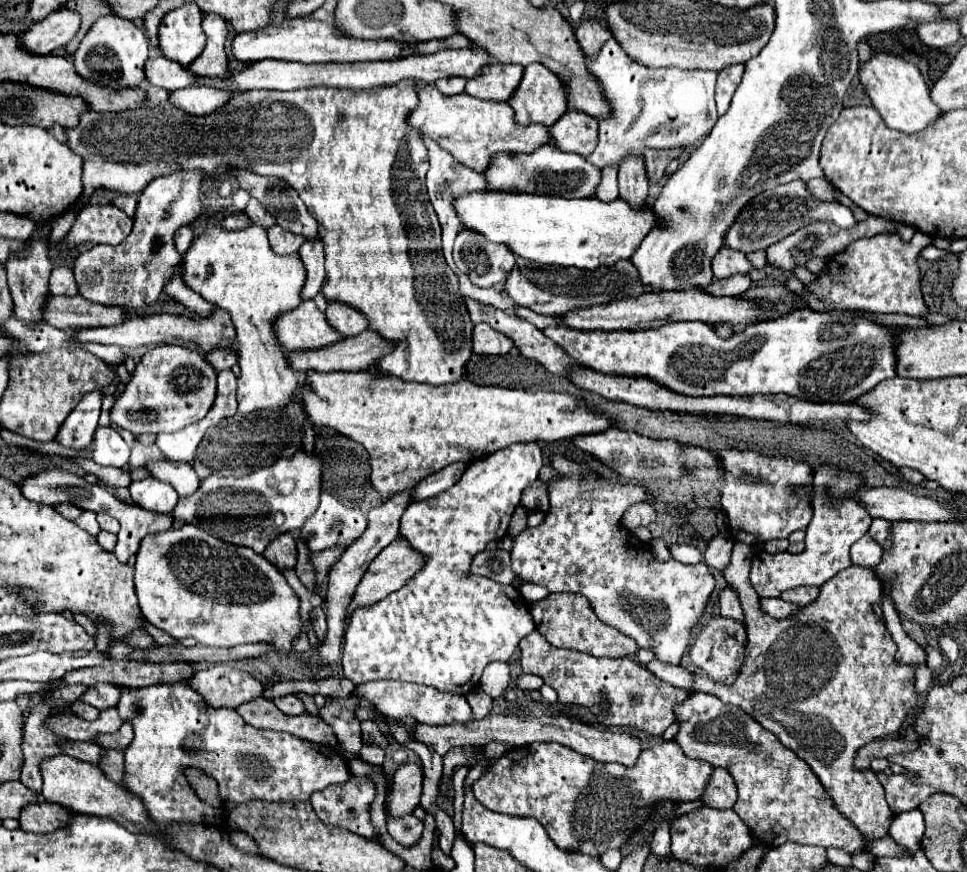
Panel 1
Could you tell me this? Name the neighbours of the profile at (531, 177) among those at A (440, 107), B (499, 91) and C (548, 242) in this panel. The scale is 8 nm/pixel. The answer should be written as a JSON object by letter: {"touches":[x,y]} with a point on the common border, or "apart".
{"A":{"touches":[515,154]},"B":"apart","C":{"touches":[538,193]}}

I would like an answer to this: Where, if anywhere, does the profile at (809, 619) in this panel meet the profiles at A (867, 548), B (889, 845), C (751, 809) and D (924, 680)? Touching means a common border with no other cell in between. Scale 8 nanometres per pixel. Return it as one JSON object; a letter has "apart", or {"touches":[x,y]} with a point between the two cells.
{"A":{"touches":[860,565]},"B":{"touches":[878,840]},"C":{"touches":[792,751]},"D":{"touches":[914,684]}}

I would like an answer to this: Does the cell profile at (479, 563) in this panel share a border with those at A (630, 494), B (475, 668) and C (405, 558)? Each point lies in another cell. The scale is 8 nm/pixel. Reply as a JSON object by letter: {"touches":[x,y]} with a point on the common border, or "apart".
{"A":{"touches":[513,569]},"B":{"touches":[486,576]},"C":"apart"}

